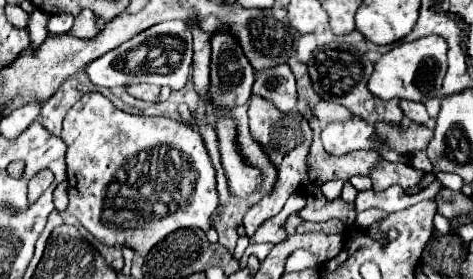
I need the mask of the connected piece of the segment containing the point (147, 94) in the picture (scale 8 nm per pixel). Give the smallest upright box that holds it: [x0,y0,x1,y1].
[125,85,161,103]

